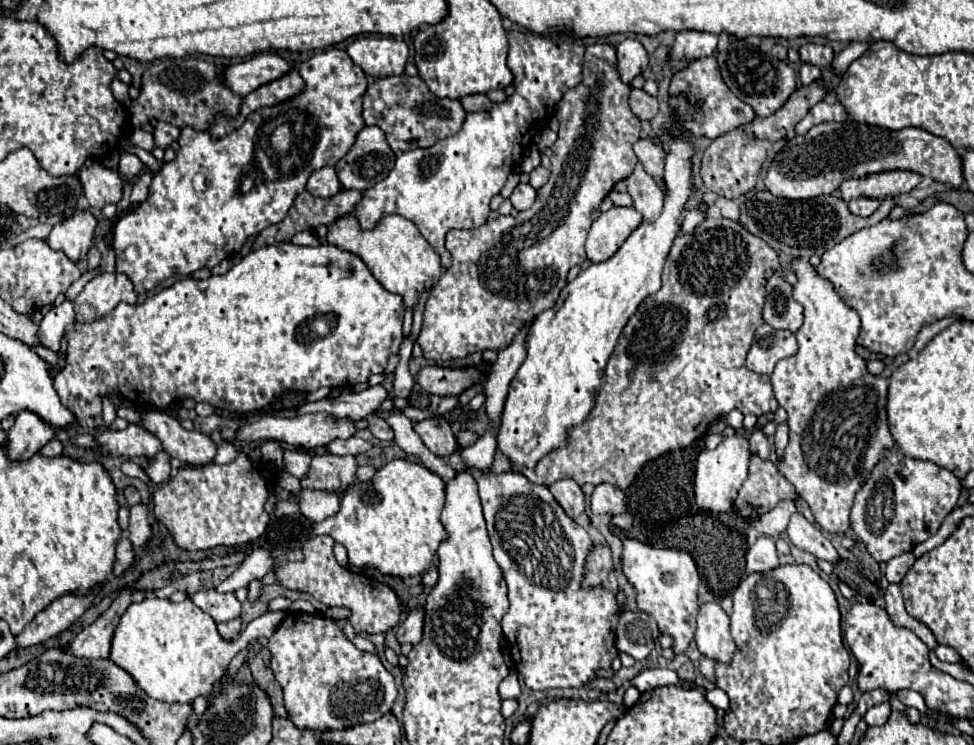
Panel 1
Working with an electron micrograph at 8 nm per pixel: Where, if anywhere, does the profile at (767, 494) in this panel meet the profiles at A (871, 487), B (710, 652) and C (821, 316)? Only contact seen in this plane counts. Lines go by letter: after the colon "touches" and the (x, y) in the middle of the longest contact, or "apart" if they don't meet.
A: apart
B: apart
C: touches (786, 478)

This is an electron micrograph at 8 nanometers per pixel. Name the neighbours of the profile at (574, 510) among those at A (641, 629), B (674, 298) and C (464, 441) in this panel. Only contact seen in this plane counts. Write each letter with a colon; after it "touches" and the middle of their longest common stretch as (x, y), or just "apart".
A: apart
B: touches (566, 477)
C: apart

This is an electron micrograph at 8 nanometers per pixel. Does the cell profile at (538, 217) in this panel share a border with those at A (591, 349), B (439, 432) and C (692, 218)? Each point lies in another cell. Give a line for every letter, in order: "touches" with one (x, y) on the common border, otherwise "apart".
A: touches (550, 307)
B: apart
C: apart

